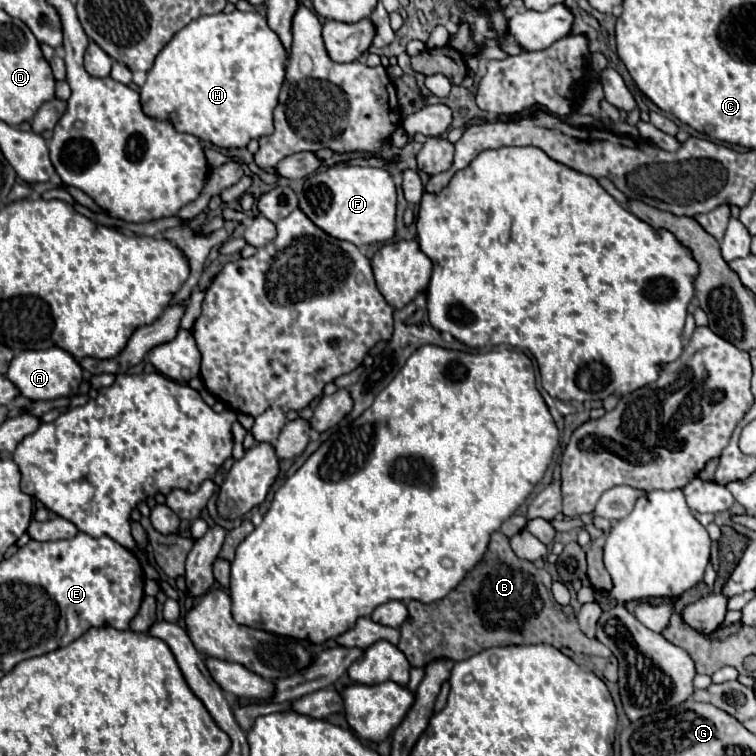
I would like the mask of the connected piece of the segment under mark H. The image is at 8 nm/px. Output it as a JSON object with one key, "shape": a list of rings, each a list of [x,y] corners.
{"shape":[[[236,9],[232,13],[198,17],[180,29],[158,53],[154,67],[148,71],[148,79],[140,89],[144,113],[156,119],[174,115],[176,119],[172,119],[172,123],[176,131],[196,135],[218,147],[246,147],[252,139],[274,133],[272,113],[284,83],[286,59],[286,49],[280,37],[268,27],[266,17],[258,11],[242,13]]]}

